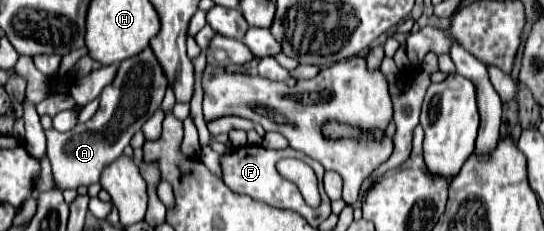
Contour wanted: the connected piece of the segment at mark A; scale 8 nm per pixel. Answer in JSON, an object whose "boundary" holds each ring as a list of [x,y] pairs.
{"boundary":[[[143,50],[137,58],[127,58],[119,64],[117,78],[101,92],[99,110],[91,120],[79,124],[69,132],[45,130],[47,134],[47,150],[51,160],[53,174],[53,190],[65,192],[69,188],[77,190],[79,186],[91,186],[101,182],[101,172],[105,166],[115,162],[131,136],[141,130],[147,118],[161,106],[161,100],[167,90],[167,78],[161,74],[161,66],[157,58],[153,58],[151,50]]]}

